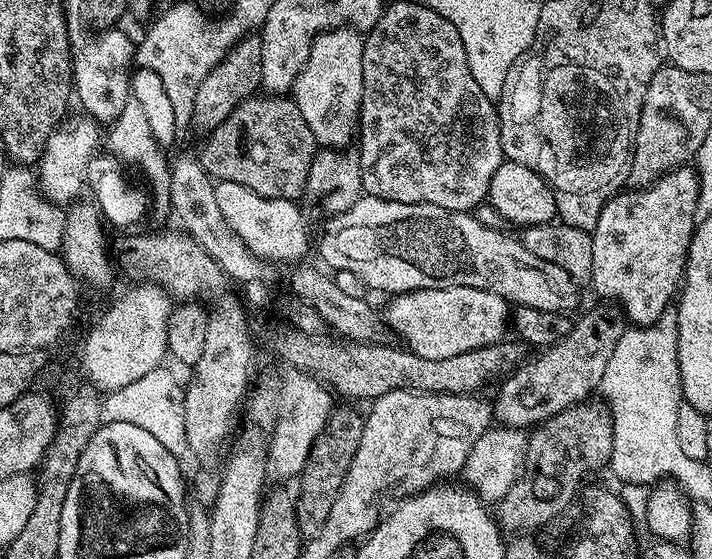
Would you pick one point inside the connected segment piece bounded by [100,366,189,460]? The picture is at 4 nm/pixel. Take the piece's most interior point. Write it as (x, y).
(156, 403)

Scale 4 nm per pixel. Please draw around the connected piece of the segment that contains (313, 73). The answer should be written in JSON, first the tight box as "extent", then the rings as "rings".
{"extent":[290,28,364,149],"rings":[[[332,28],[314,38],[310,58],[296,76],[290,96],[298,110],[302,110],[302,118],[306,118],[306,126],[310,126],[320,148],[347,149],[357,135],[362,102],[363,49],[364,36],[355,28]]]}

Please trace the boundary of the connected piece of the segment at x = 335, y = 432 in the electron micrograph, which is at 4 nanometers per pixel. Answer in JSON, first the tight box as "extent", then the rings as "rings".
{"extent":[296,407,365,537],"rings":[[[333,407],[330,418],[326,418],[326,426],[322,426],[322,434],[314,438],[314,446],[310,446],[310,458],[306,458],[306,466],[299,474],[296,513],[301,537],[318,534],[326,518],[330,518],[334,498],[338,498],[338,490],[342,490],[342,482],[346,482],[346,470],[350,470],[350,462],[354,462],[358,442],[362,442],[365,413],[356,409],[359,407],[348,407],[352,408]]]}

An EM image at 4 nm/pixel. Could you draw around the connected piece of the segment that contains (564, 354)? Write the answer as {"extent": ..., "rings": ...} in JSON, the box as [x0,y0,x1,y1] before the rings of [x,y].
{"extent":[494,302,625,430],"rings":[[[600,302],[597,308],[590,309],[580,321],[573,323],[566,338],[548,345],[536,354],[540,356],[525,359],[515,372],[503,377],[494,399],[495,419],[506,428],[528,430],[562,410],[585,403],[599,389],[625,327],[624,309],[619,304]]]}

